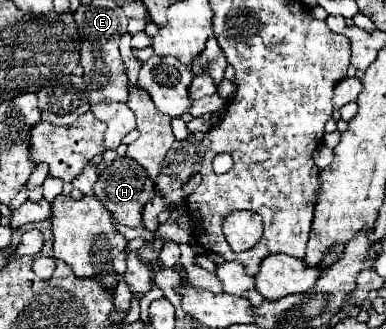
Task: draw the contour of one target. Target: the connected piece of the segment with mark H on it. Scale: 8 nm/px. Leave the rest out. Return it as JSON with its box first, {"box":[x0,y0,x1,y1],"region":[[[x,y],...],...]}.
{"box":[95,156,157,228],"region":[[[127,156],[115,158],[113,164],[109,164],[103,174],[95,182],[95,196],[107,206],[107,210],[113,214],[113,218],[119,224],[125,224],[129,228],[141,228],[143,226],[143,208],[145,204],[157,194],[155,184],[151,182],[149,174],[143,170],[141,164],[133,162]]]}

